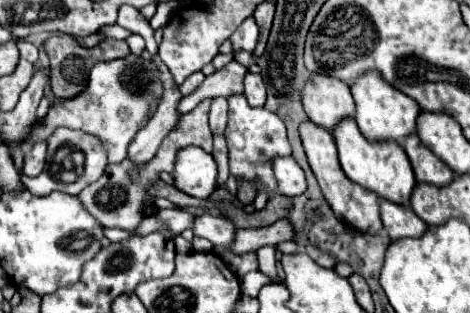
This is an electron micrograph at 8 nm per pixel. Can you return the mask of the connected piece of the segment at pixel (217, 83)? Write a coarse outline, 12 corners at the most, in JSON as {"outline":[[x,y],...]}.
{"outline":[[236,59],[214,71],[178,103],[192,111],[206,97],[228,97],[244,89],[248,69]]}

